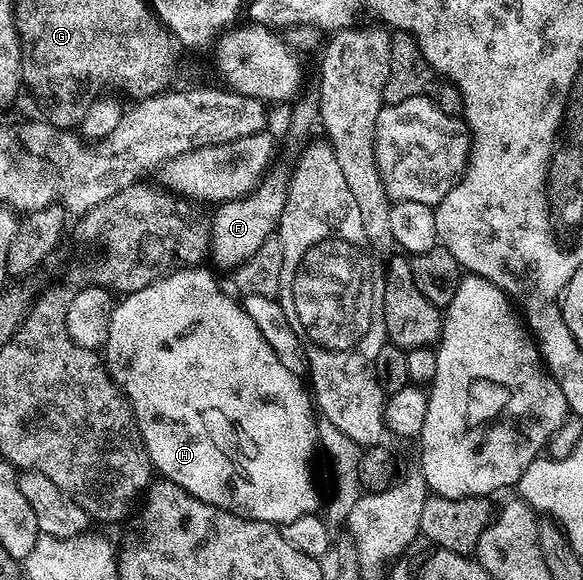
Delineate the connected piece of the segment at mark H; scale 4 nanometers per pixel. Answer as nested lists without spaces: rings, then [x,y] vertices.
[[[193,267],[191,269],[175,270],[162,280],[155,281],[150,287],[146,287],[142,291],[134,291],[133,293],[127,294],[123,299],[117,300],[112,314],[110,315],[110,331],[108,332],[108,338],[106,339],[106,343],[102,350],[102,360],[107,368],[109,376],[112,377],[113,384],[115,384],[117,389],[124,394],[128,404],[132,406],[132,416],[136,419],[136,426],[140,432],[140,438],[144,440],[148,458],[152,460],[153,470],[155,470],[163,480],[172,481],[178,487],[185,489],[190,495],[194,495],[198,499],[202,499],[214,507],[228,509],[234,515],[238,515],[239,517],[249,517],[255,521],[270,521],[273,525],[279,527],[288,521],[298,519],[307,513],[316,513],[318,509],[318,507],[316,507],[316,485],[312,482],[312,452],[317,452],[318,449],[318,442],[316,439],[317,418],[315,416],[312,417],[312,413],[314,414],[314,401],[310,396],[309,390],[306,388],[305,382],[301,380],[299,376],[292,374],[290,371],[286,370],[285,367],[282,367],[278,355],[274,353],[266,339],[259,333],[254,325],[254,321],[252,321],[247,313],[245,313],[241,302],[237,299],[235,301],[232,297],[227,297],[227,295],[220,290],[219,283],[216,282],[215,275],[217,276],[217,274],[213,272],[211,268],[208,268],[209,270],[204,268],[205,267]]]

